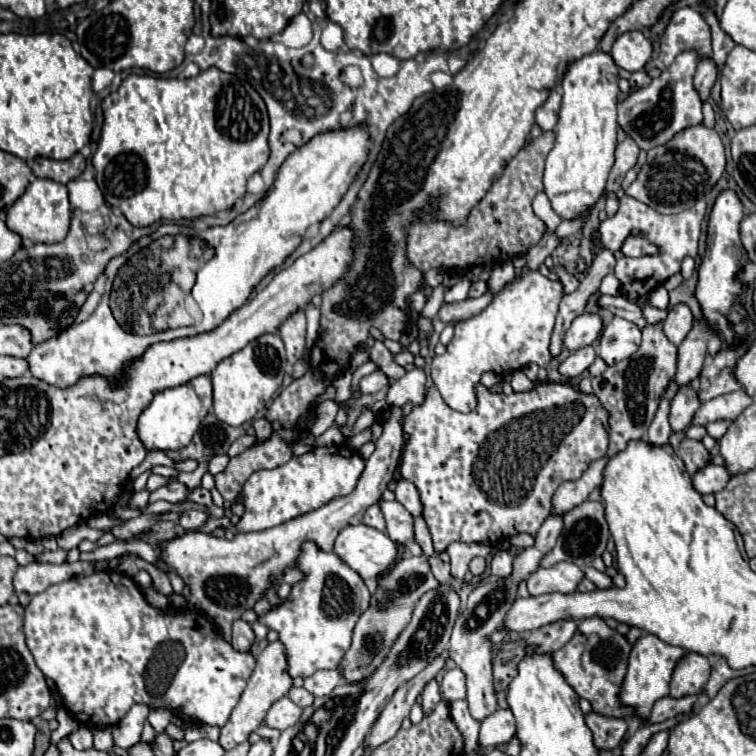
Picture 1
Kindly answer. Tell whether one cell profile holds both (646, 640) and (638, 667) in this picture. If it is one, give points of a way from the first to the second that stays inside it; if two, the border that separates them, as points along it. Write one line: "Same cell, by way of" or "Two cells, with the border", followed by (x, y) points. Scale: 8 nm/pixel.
Same cell, by way of (652, 650), (639, 667)

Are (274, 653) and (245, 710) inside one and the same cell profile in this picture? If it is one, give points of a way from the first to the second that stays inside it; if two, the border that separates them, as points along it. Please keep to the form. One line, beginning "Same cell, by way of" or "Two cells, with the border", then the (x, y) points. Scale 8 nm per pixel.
Same cell, by way of (266, 682)

